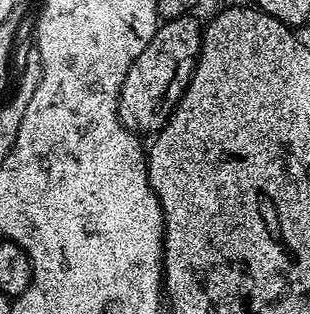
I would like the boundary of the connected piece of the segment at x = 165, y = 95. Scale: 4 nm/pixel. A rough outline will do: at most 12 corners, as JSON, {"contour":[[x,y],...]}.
{"contour":[[169,18],[120,89],[120,123],[159,131],[200,59],[202,26]]}

